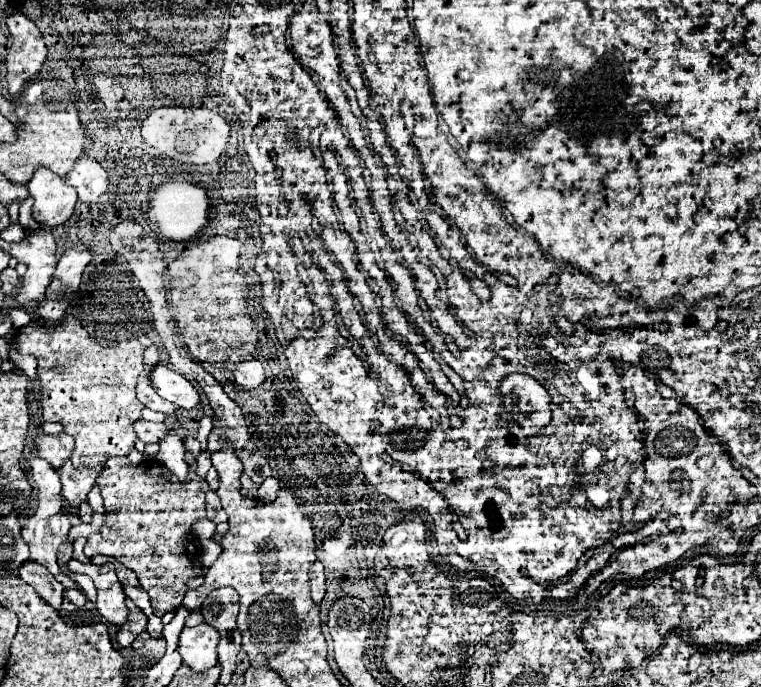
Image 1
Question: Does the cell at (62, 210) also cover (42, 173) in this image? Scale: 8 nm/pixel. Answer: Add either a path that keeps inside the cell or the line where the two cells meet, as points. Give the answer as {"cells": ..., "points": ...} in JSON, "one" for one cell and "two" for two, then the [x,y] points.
{"cells":"one","points":[[56,191]]}

